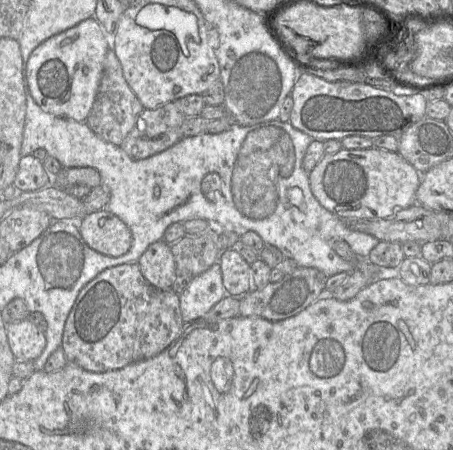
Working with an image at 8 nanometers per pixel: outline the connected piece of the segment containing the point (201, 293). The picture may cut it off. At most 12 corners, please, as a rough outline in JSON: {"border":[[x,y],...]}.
{"border":[[220,264],[180,294],[185,322],[203,319],[226,295]]}

